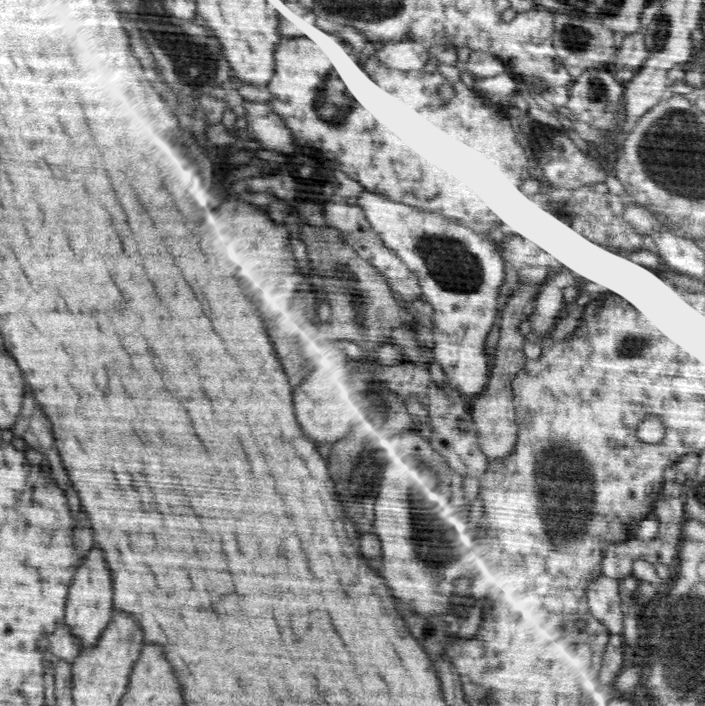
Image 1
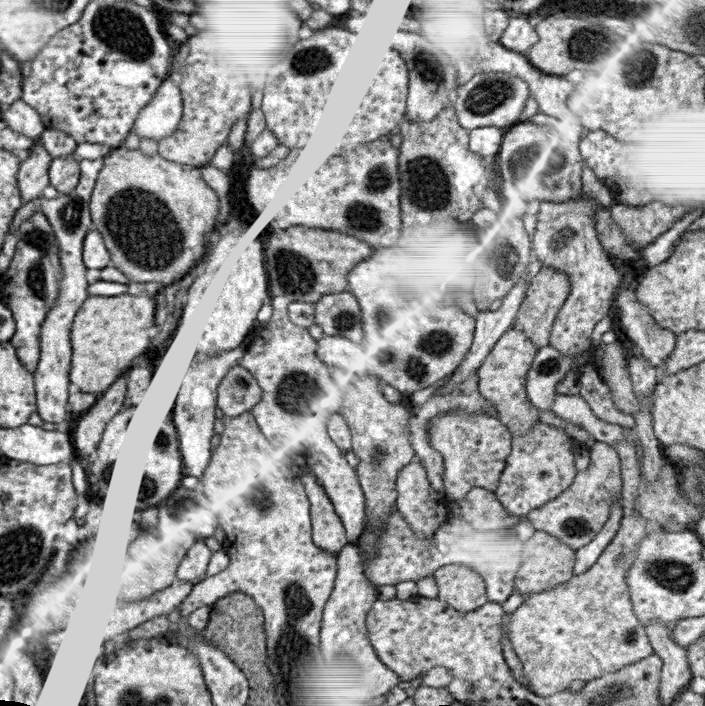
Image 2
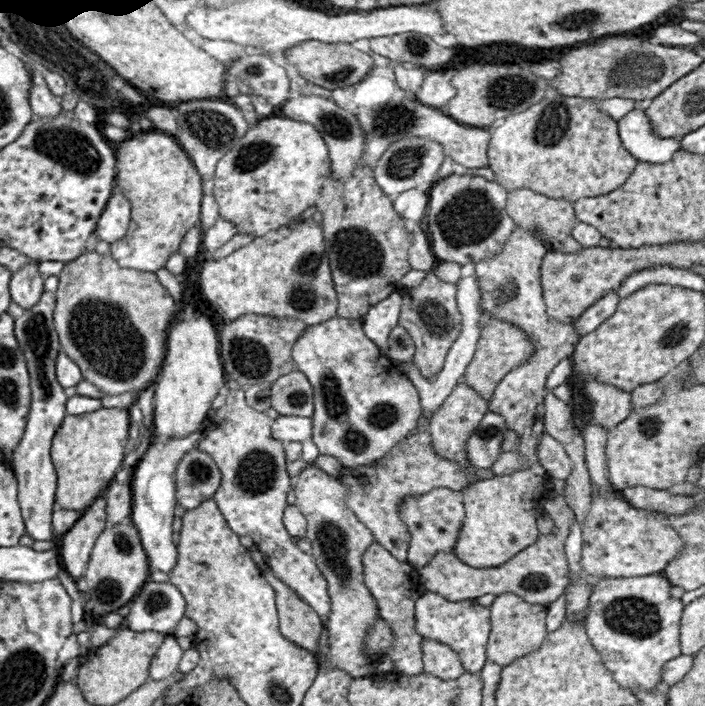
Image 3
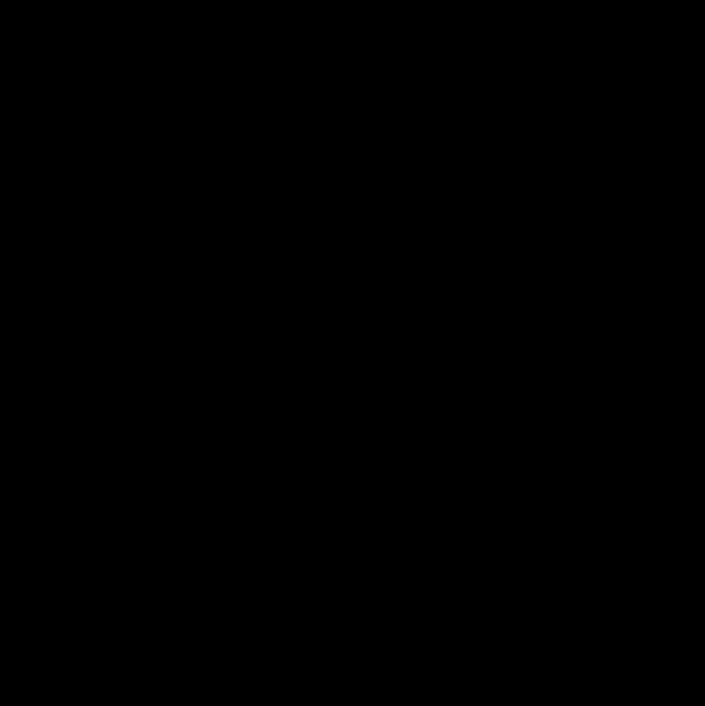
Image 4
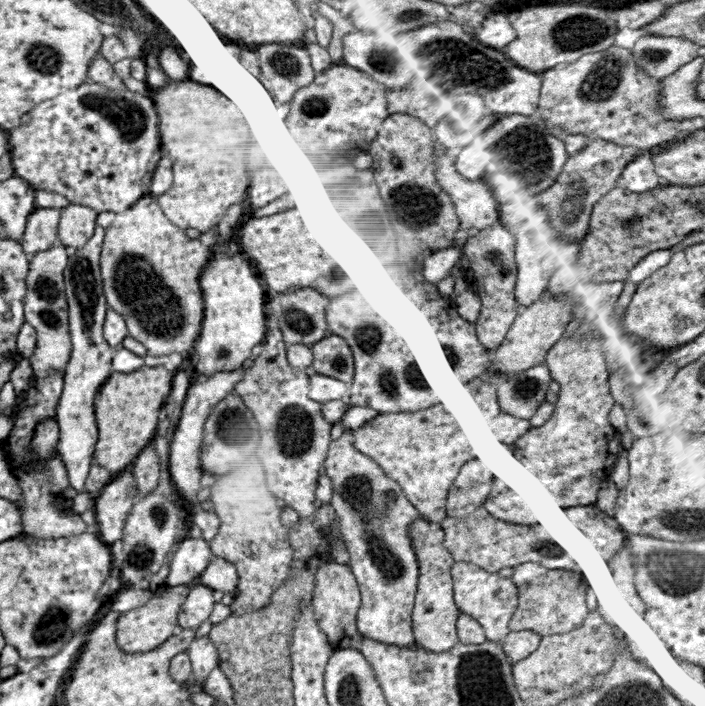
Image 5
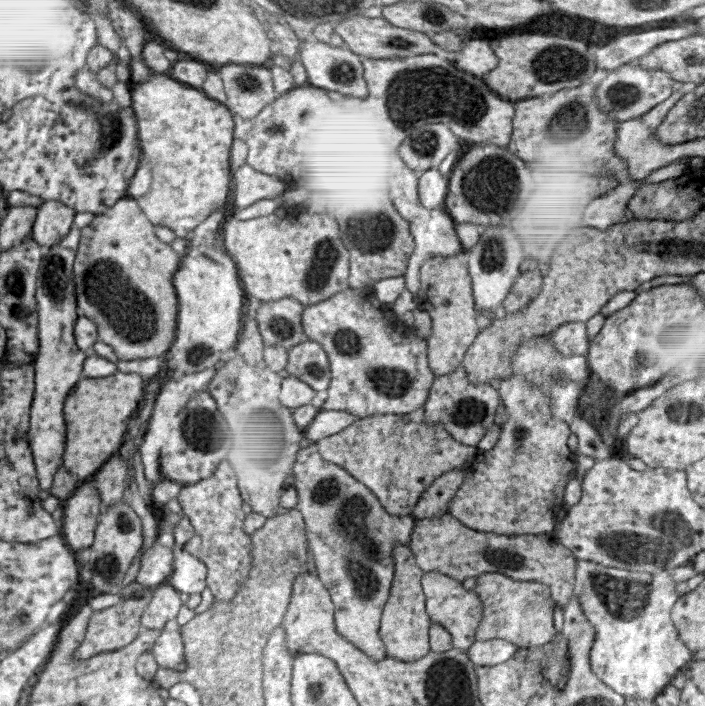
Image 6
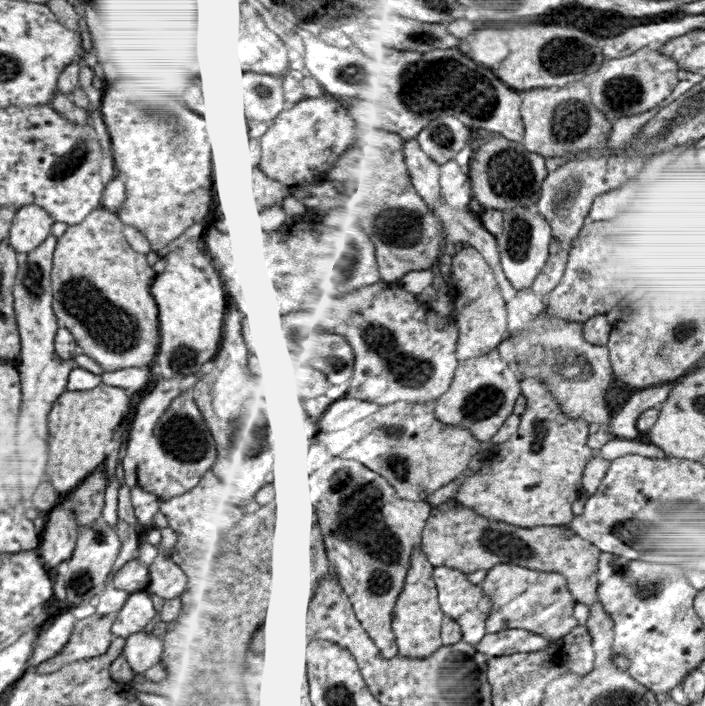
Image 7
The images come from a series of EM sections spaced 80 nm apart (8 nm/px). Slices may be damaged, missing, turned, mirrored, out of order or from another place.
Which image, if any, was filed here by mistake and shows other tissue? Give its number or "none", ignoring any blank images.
1

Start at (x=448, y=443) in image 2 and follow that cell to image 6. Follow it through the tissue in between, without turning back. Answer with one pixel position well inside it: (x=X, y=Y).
(x=434, y=502)

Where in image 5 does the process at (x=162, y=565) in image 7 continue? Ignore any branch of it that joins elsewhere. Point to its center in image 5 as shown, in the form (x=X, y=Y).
(x=220, y=576)

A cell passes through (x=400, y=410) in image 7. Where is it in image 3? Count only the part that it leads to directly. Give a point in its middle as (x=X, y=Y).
(x=411, y=468)

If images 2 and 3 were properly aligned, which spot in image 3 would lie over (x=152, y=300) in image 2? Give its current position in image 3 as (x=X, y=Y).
(x=127, y=406)

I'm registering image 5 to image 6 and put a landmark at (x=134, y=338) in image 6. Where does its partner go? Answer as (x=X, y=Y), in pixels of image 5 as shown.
(x=159, y=336)

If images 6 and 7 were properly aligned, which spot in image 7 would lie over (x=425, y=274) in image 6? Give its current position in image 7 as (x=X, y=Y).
(x=461, y=264)

